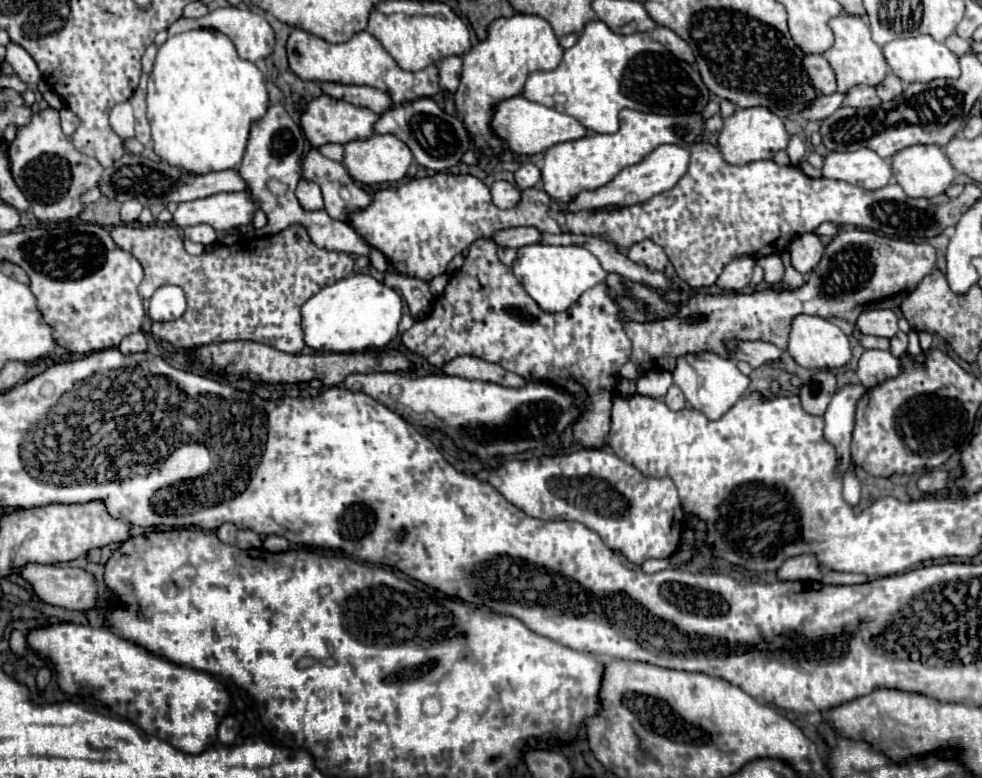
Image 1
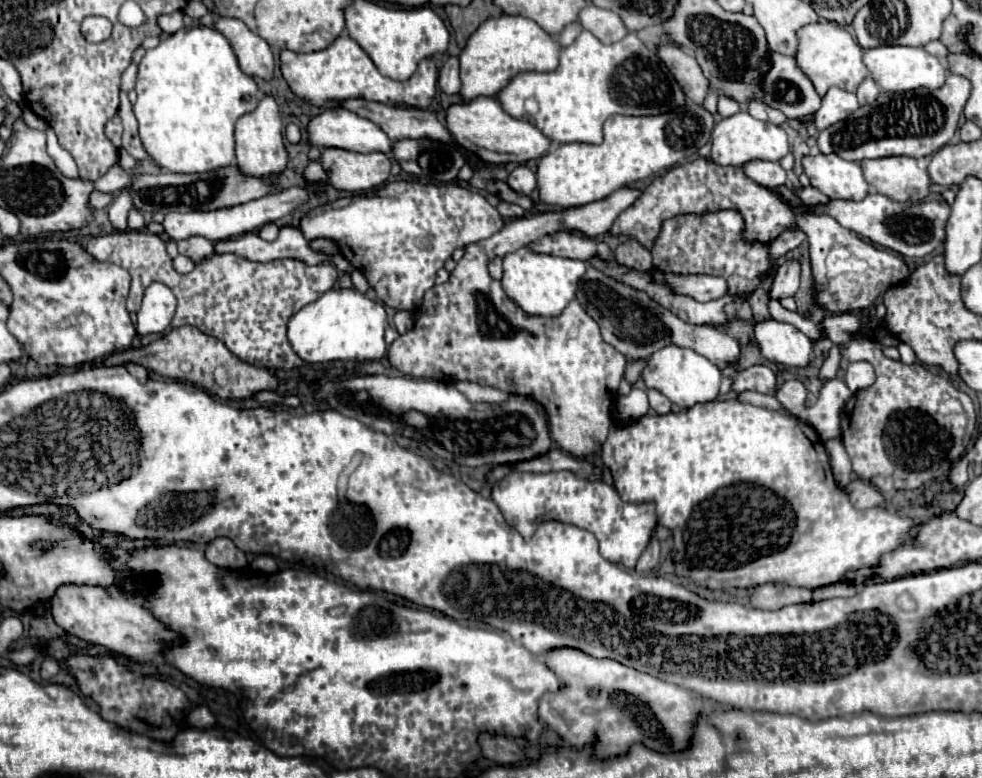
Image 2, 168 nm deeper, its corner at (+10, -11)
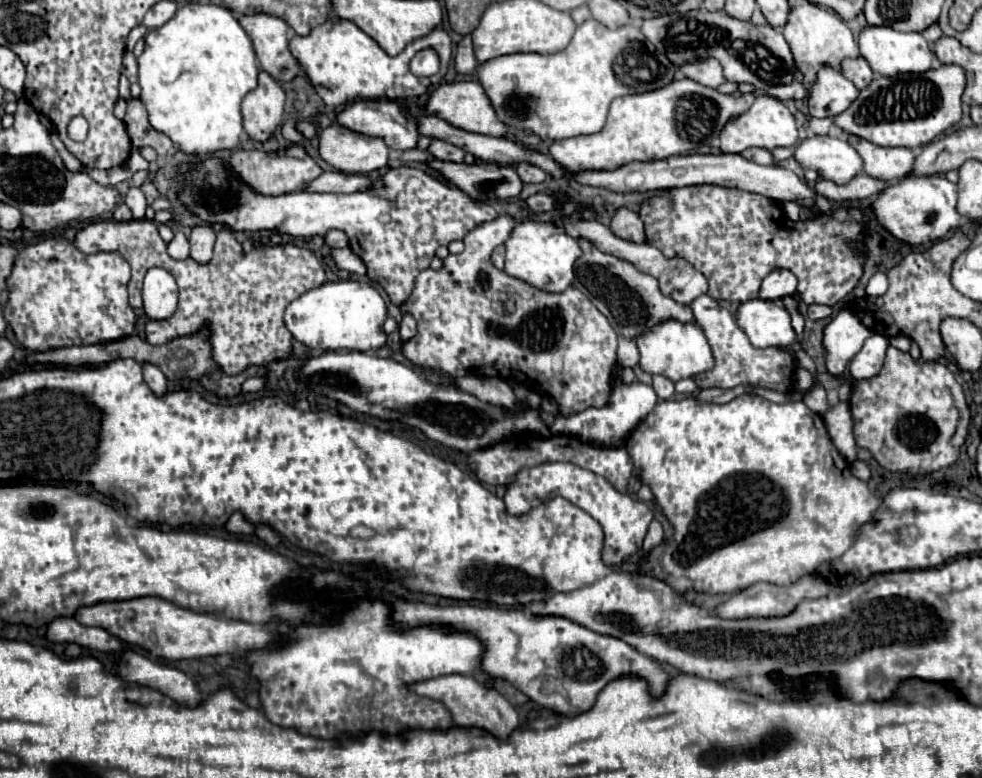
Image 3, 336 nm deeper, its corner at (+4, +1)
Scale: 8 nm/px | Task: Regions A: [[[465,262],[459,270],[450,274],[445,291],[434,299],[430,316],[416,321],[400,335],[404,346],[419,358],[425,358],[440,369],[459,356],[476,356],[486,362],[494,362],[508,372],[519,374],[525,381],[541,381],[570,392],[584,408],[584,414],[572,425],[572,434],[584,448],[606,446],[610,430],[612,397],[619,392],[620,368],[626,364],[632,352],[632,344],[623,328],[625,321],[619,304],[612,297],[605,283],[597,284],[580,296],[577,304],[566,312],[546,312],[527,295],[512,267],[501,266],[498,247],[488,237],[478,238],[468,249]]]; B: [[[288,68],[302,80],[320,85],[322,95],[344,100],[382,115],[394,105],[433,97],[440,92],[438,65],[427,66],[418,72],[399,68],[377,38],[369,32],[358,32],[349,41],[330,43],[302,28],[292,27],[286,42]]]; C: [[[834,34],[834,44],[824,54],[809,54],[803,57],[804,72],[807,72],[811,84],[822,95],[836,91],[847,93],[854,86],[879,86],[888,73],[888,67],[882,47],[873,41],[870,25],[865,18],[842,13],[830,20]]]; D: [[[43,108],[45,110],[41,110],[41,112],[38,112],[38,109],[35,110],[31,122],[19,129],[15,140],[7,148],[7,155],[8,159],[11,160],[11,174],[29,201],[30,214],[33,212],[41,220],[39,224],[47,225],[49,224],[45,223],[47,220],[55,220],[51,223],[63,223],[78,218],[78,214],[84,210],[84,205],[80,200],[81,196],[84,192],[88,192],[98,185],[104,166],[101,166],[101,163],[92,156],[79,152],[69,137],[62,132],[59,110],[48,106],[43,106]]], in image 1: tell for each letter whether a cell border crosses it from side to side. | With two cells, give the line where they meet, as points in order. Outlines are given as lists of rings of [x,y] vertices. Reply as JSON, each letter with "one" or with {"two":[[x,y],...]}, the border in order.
{"A":"one","B":{"two":[[319,84],[321,82],[336,82],[368,85],[383,91],[390,98],[393,105]]},"C":{"two":[[821,55],[835,74],[838,90]]},"D":"one"}

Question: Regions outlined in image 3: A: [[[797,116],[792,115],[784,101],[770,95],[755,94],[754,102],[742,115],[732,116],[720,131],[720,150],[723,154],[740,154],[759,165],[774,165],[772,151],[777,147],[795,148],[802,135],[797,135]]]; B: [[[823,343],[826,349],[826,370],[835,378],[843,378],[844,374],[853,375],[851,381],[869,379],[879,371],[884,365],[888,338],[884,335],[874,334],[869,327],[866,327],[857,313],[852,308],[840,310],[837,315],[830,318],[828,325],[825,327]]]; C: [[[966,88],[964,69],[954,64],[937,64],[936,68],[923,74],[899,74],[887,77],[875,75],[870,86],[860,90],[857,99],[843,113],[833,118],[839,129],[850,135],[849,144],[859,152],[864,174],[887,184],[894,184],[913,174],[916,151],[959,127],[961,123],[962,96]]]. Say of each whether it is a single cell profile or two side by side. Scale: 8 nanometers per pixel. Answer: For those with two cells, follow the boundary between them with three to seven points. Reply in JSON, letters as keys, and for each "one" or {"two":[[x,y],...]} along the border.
{"A":{"two":[[771,151],[764,147],[751,146],[739,153]]},"B":{"two":[[874,334],[864,341],[861,348],[847,364],[847,372]]},"C":{"two":[[850,136],[852,134],[859,136],[878,146],[906,146],[915,151]]}}

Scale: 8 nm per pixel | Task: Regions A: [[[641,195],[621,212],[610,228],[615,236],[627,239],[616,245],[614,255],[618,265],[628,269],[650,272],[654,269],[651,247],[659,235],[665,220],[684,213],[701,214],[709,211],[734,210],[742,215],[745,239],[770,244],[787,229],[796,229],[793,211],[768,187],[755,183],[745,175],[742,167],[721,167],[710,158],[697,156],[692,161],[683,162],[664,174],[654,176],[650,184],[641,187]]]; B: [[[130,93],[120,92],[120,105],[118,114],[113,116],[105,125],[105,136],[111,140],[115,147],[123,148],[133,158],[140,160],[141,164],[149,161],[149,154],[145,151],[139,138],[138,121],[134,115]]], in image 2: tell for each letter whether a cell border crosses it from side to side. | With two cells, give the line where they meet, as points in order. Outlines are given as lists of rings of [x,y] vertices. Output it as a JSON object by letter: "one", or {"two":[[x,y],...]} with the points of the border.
{"A":{"two":[[627,238],[633,237],[650,249]]},"B":{"two":[[118,114],[122,124],[121,147]]}}

